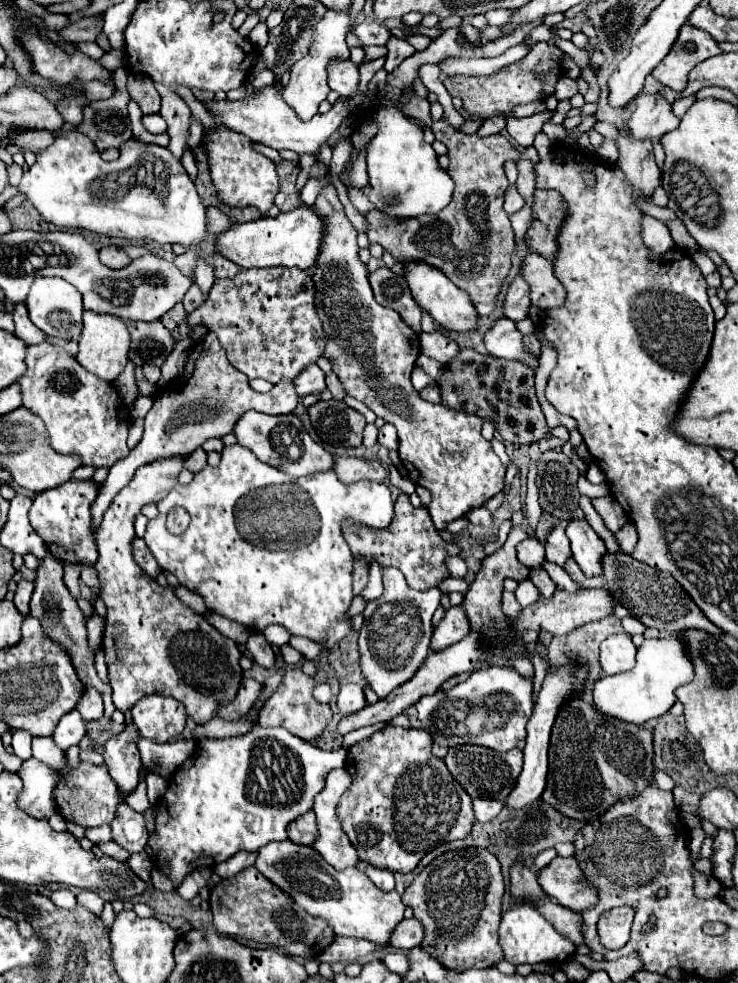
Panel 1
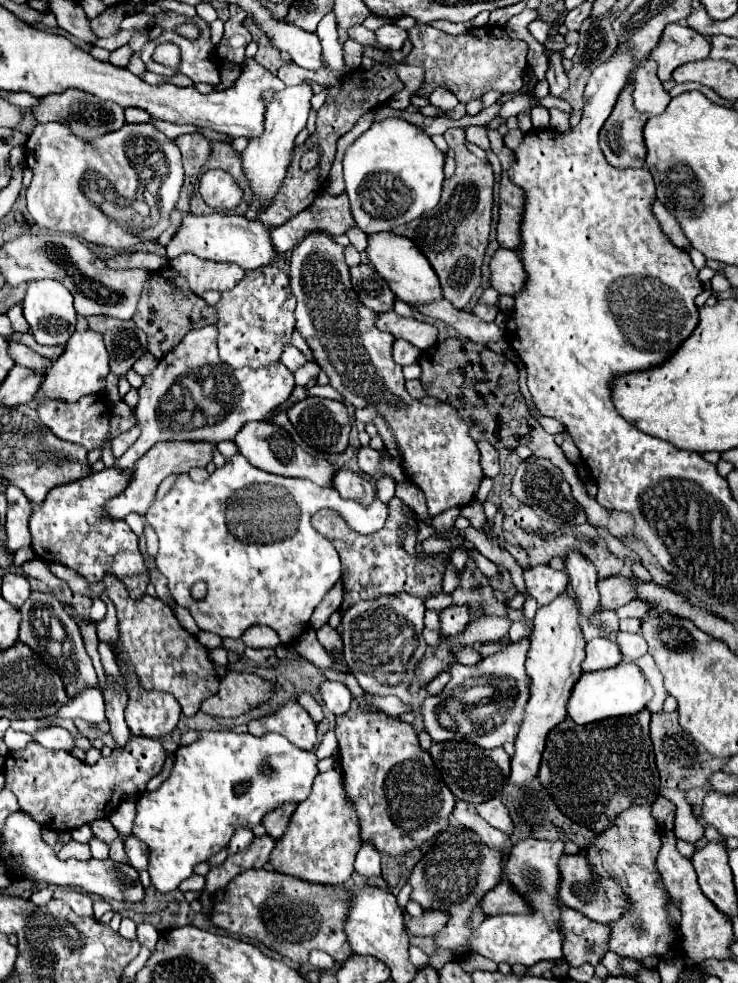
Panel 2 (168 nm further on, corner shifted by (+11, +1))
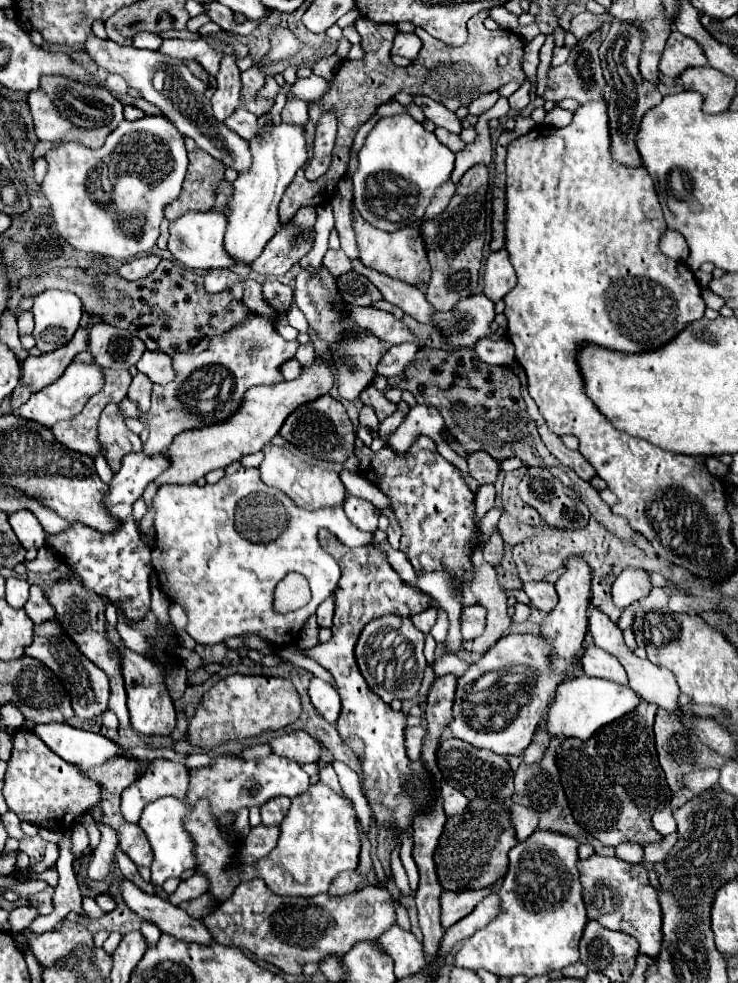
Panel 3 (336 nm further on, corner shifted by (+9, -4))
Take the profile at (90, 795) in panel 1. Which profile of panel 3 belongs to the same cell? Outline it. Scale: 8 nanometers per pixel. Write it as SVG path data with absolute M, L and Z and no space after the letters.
M19 729L13 735L13 755L7 765L3 795L9 809L15 811L21 821L65 833L81 815L99 805L101 785L75 769L75 765L57 757L33 731Z

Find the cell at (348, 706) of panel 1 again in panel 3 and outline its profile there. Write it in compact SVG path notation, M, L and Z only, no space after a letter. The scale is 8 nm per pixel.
M313 679L309 685L309 697L323 719L327 719L329 723L337 721L337 717L341 713L341 697L331 683Z

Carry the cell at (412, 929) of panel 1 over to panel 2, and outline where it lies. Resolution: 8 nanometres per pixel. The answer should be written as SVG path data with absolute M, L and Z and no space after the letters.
M427 908L427 910L423 910L423 916L419 916L419 918L411 918L409 916L405 926L407 926L409 934L427 936L427 934L437 934L447 922L449 922L447 912L435 910L435 908Z

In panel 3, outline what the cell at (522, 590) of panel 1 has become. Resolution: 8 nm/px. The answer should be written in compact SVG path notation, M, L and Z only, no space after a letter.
M529 581L523 585L523 591L529 595L531 605L539 611L551 611L557 605L557 593L549 581Z

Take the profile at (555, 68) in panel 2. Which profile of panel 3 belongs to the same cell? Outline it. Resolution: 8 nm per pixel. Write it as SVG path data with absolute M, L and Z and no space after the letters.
M584 11L573 18L569 30L577 39L581 39L601 29L603 23L611 23L613 20L614 17L609 13L596 15L589 11Z

